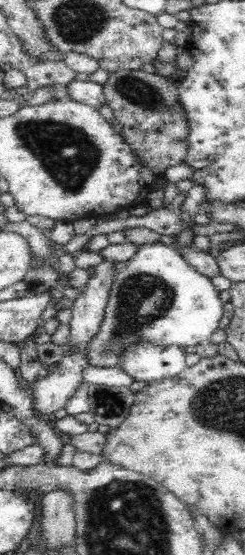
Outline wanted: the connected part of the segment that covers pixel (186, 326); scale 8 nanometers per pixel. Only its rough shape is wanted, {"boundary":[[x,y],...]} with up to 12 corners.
{"boundary":[[139,246],[111,284],[88,365],[135,341],[207,342],[224,302],[173,248]]}

